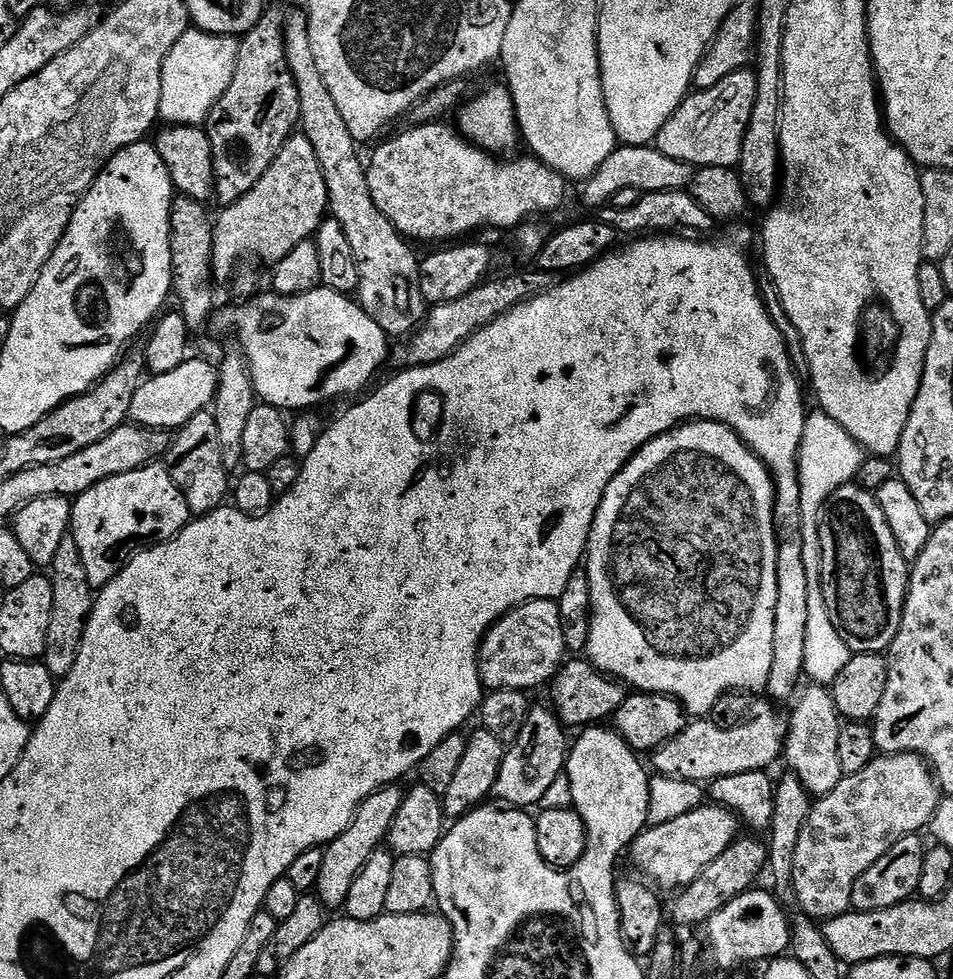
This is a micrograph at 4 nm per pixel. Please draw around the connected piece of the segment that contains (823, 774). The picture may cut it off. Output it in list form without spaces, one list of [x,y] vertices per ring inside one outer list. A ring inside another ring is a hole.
[[[827,687],[806,688],[799,693],[792,716],[790,712],[788,737],[784,740],[782,756],[785,761],[788,759],[788,764],[792,767],[789,768],[791,775],[799,778],[802,786],[806,786],[813,797],[819,798],[830,794],[830,790],[834,790],[834,786],[838,786],[845,775],[838,755],[838,734],[842,727],[842,717],[834,706],[834,698]]]

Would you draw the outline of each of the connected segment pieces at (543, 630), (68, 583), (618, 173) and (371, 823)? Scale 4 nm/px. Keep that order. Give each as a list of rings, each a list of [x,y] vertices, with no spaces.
[[[530,600],[514,611],[506,613],[480,644],[480,680],[488,692],[507,688],[533,690],[539,684],[547,685],[560,671],[566,660],[566,649],[562,638],[562,618],[560,605],[555,600]]]
[[[71,534],[58,546],[50,565],[50,579],[54,590],[54,610],[50,614],[50,634],[46,634],[46,650],[42,662],[46,670],[57,678],[63,678],[74,670],[86,634],[88,619],[94,603],[94,589],[86,578],[86,566],[82,566],[82,554],[78,554],[78,542]]]
[[[618,146],[594,170],[594,174],[579,185],[580,200],[588,208],[600,210],[611,205],[614,194],[622,190],[638,190],[641,194],[654,191],[678,191],[687,189],[692,182],[694,169],[691,164],[678,162],[678,158],[666,158],[655,146]]]
[[[385,786],[378,789],[374,794],[370,794],[360,804],[356,816],[334,838],[325,848],[322,858],[322,874],[318,877],[314,894],[324,903],[329,910],[343,909],[346,897],[350,895],[350,889],[354,887],[354,882],[358,879],[358,874],[362,874],[362,866],[370,862],[370,854],[378,850],[388,839],[390,822],[394,822],[394,817],[398,814],[398,806],[402,806],[405,789],[400,786]]]

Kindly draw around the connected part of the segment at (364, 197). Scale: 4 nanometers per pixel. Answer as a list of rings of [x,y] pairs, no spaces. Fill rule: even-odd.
[[[289,11],[285,15],[284,41],[290,74],[294,74],[294,86],[298,86],[299,131],[310,138],[310,146],[314,146],[314,154],[318,154],[318,166],[322,166],[322,178],[326,178],[328,211],[331,219],[342,225],[354,249],[354,262],[358,262],[355,299],[389,338],[407,338],[424,323],[426,315],[426,301],[420,285],[420,260],[412,253],[413,245],[392,225],[390,218],[374,206],[374,198],[370,198],[365,161],[360,161],[360,152],[356,149],[358,142],[350,134],[346,118],[338,111],[338,102],[330,95],[330,86],[326,86],[318,62],[314,62],[308,18],[303,11]]]

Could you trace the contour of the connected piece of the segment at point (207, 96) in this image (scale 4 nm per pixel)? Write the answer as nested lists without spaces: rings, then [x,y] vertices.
[[[189,30],[174,42],[166,62],[162,66],[162,98],[160,99],[160,120],[165,125],[203,125],[212,108],[226,94],[230,78],[238,62],[240,40],[235,36],[219,36],[199,30]]]

